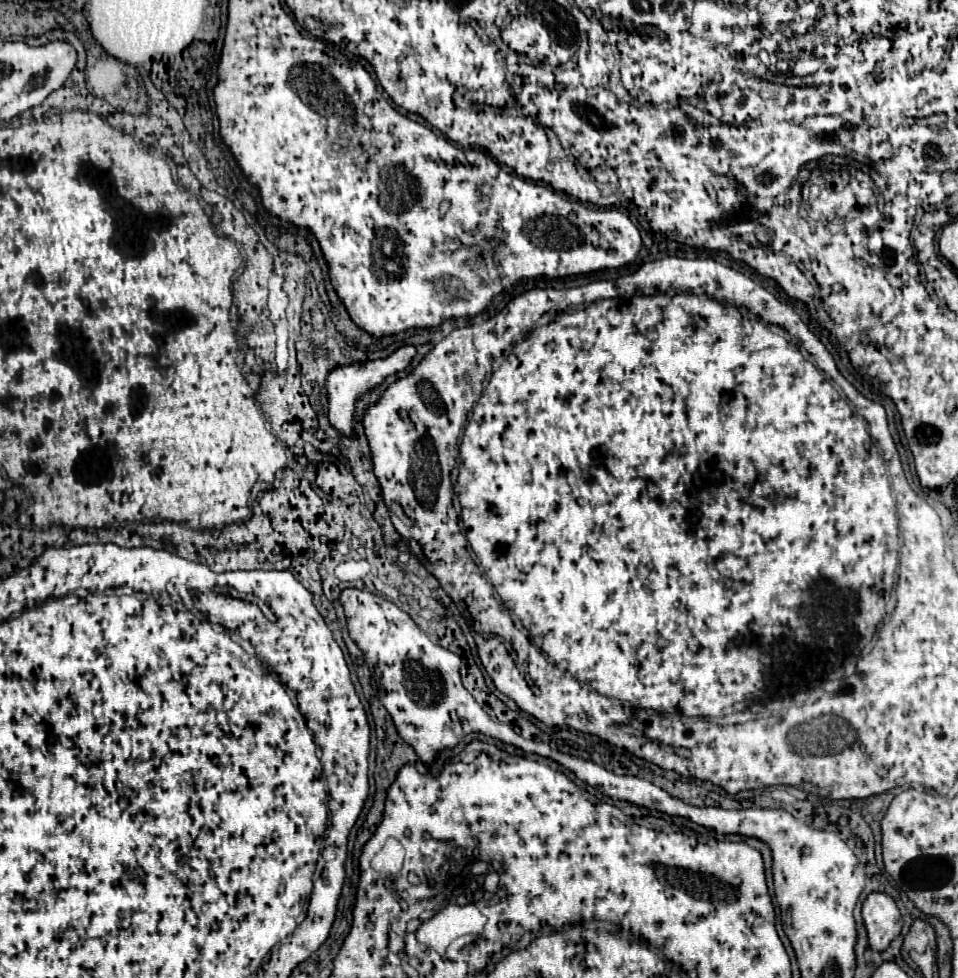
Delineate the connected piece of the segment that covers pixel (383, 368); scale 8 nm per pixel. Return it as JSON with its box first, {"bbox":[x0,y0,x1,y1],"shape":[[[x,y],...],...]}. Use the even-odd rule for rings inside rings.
{"bbox":[326,345,416,437],"shape":[[[412,345],[400,347],[398,351],[394,351],[390,357],[386,359],[378,359],[378,361],[368,361],[368,363],[356,363],[356,365],[346,365],[346,367],[336,367],[334,371],[330,371],[328,379],[326,379],[326,389],[328,389],[328,417],[334,429],[338,429],[342,435],[346,437],[356,437],[352,421],[354,421],[354,411],[356,411],[356,401],[372,391],[374,387],[378,387],[388,375],[400,373],[404,371],[412,357],[416,355],[416,349]]]}

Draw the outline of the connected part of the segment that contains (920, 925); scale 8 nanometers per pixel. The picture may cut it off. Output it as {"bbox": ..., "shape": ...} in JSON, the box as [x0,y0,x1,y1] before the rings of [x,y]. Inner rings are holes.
{"bbox":[904,919,934,953],"shape":[[[916,919],[910,927],[910,933],[904,937],[904,949],[906,951],[914,949],[918,953],[924,953],[926,947],[932,943],[932,939],[934,939],[934,929],[926,921]]]}

